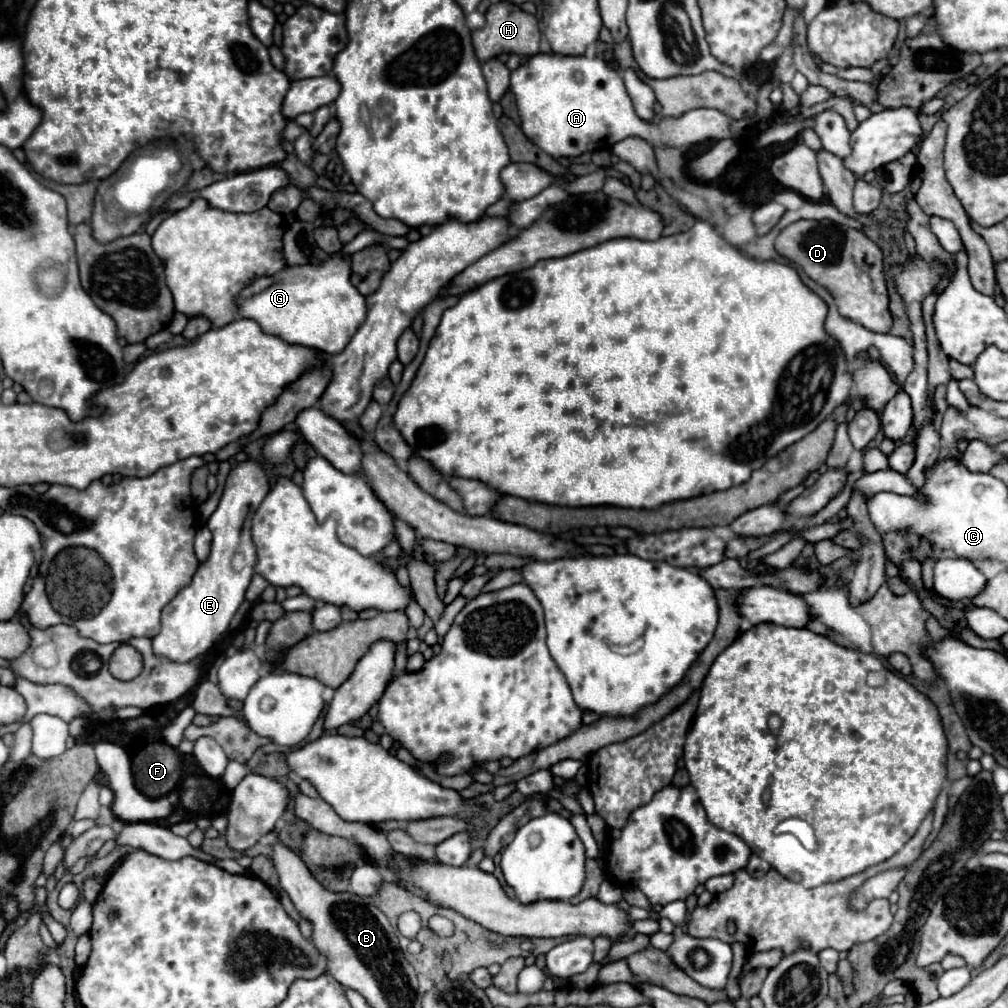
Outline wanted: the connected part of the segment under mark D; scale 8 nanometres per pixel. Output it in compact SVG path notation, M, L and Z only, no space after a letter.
M801 219L801 221L795 221L789 227L785 227L775 241L777 241L775 249L781 257L799 265L815 283L819 283L833 295L835 305L843 317L847 317L875 333L887 333L891 329L893 321L891 321L891 313L889 313L889 297L887 297L887 285L885 285L885 277L883 277L881 251L863 231L847 227L847 225L837 225L827 219L825 221Z

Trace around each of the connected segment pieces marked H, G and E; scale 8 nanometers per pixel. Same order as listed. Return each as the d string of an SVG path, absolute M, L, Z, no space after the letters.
M497 1L487 9L485 17L487 17L485 27L473 31L473 45L475 45L475 53L481 59L481 63L491 57L497 57L501 53L517 53L523 57L531 57L531 55L539 53L541 31L539 31L535 15L521 11L517 5L513 5L509 1Z
M335 253L323 263L287 265L269 277L255 277L235 299L237 315L253 319L259 327L289 345L303 345L325 353L339 353L365 321L365 297L351 283L351 257Z
M245 461L233 467L229 473L219 507L207 521L207 527L213 533L211 555L205 563L199 565L191 585L179 591L179 595L175 595L175 599L163 607L161 631L151 639L153 653L157 657L187 663L199 655L205 655L227 631L235 611L245 599L245 591L253 577L257 555L251 541L251 515L257 511L267 491L269 477L261 463Z

